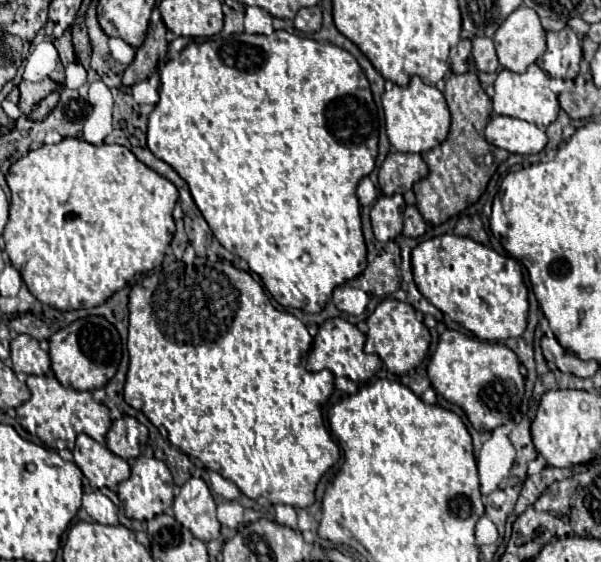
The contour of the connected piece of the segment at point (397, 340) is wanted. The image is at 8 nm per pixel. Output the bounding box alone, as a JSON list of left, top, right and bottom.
[365,298,431,376]

